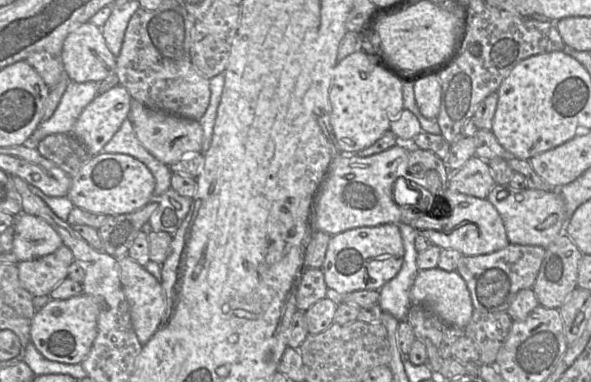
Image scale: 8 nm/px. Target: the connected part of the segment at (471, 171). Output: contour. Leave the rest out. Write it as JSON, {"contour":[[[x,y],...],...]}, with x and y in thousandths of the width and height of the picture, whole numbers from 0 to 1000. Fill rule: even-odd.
{"contour":[[[805,408],[766,450],[758,474],[766,500],[814,521],[822,521],[838,484],[826,421]]]}

